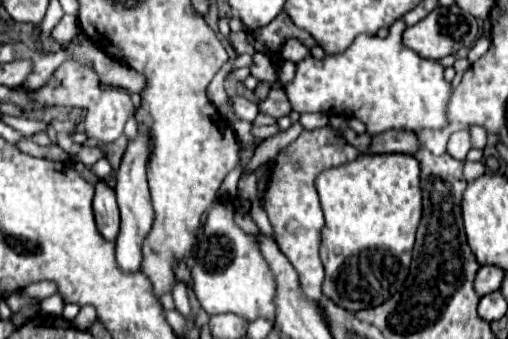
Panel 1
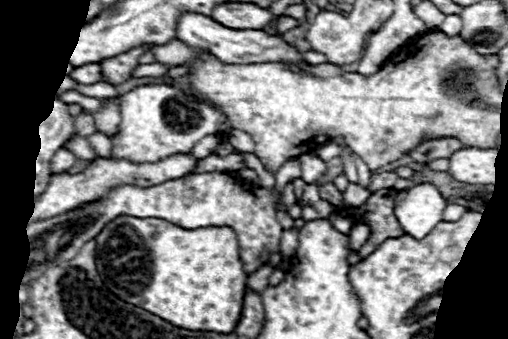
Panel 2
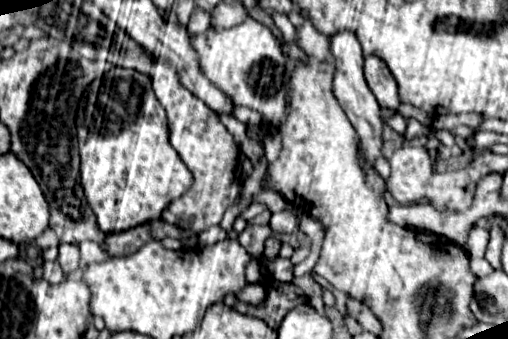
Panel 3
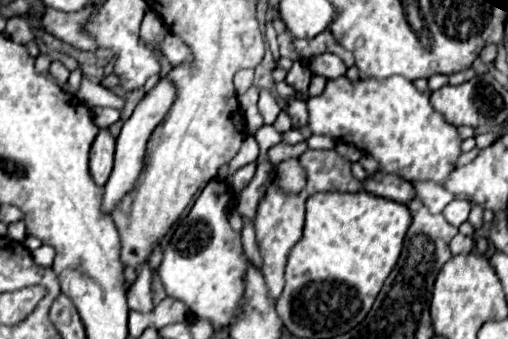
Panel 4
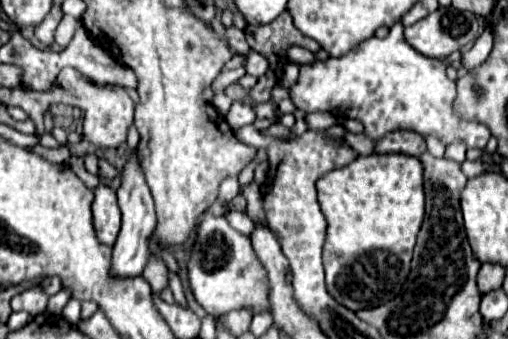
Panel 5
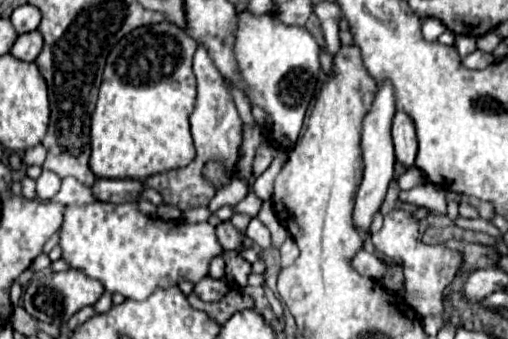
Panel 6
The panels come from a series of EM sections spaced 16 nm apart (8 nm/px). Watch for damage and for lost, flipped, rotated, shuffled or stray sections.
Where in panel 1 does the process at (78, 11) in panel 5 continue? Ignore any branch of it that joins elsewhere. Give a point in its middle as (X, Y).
(69, 3)

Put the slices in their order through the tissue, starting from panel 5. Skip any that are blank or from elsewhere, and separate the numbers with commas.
5, 2, 3, 1, 6, 4

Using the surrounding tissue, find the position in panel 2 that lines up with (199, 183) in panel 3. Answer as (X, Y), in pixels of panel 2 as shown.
(238, 223)

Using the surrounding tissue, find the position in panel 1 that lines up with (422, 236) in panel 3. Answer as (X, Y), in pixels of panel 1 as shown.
(116, 53)

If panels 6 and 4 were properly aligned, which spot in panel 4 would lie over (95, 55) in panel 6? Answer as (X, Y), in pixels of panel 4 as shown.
(375, 323)

